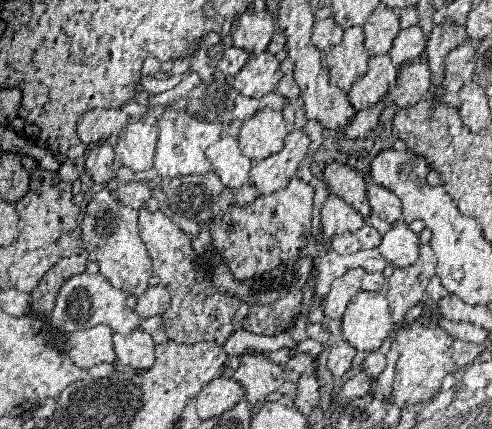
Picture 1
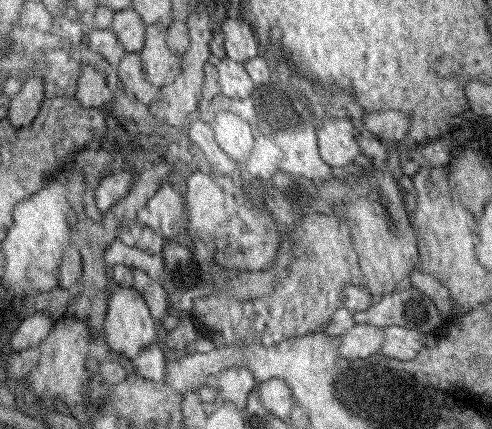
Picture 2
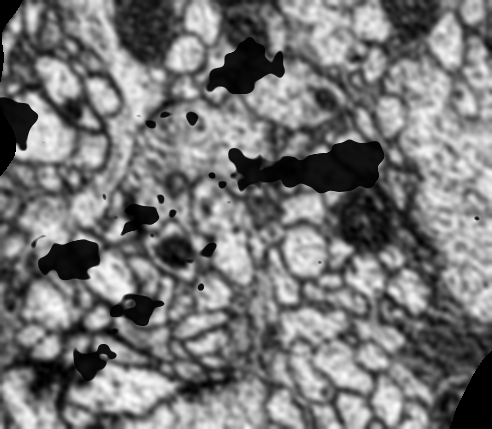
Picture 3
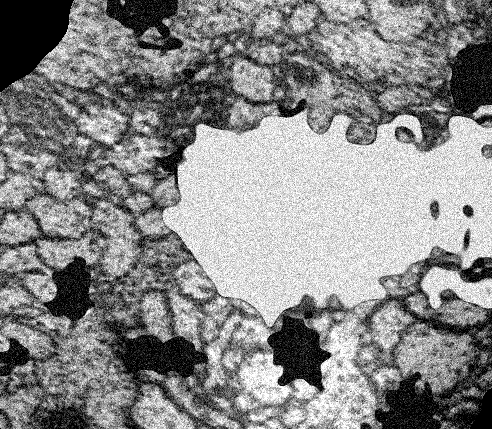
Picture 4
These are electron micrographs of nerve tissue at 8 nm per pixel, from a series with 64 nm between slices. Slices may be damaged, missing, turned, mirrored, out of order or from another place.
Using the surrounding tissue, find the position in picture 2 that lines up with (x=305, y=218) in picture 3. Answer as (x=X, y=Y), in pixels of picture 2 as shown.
(x=260, y=153)

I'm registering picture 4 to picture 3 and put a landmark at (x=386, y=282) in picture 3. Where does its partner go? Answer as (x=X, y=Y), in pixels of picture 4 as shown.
(x=118, y=141)

